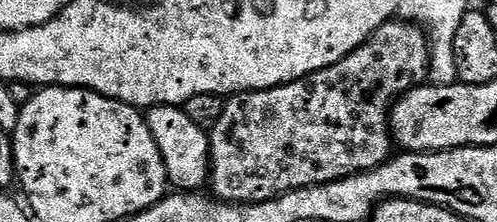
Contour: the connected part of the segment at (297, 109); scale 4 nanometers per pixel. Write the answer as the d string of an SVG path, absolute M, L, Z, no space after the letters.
M399 18L387 20L383 26L377 30L372 37L362 46L358 46L346 58L342 58L334 66L318 70L314 74L305 76L302 80L296 80L293 84L283 84L277 88L267 88L257 92L238 92L227 97L222 118L218 118L218 126L210 130L208 141L210 142L210 154L212 155L212 170L210 173L211 195L217 201L231 204L258 204L278 198L292 190L306 188L308 186L318 186L326 182L341 180L347 176L354 176L357 172L369 172L378 167L379 164L386 163L394 152L394 141L392 139L392 129L388 127L388 118L392 110L393 103L405 96L411 88L417 87L429 79L432 67L432 45L428 42L428 34L420 27Z

